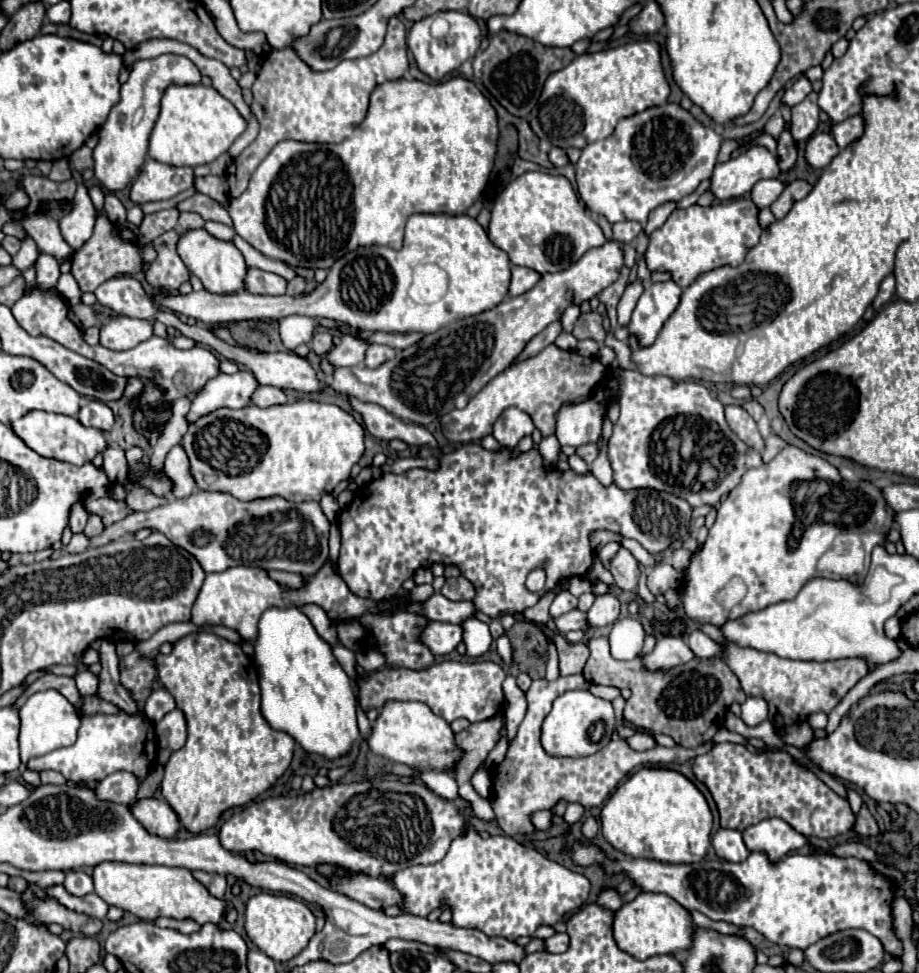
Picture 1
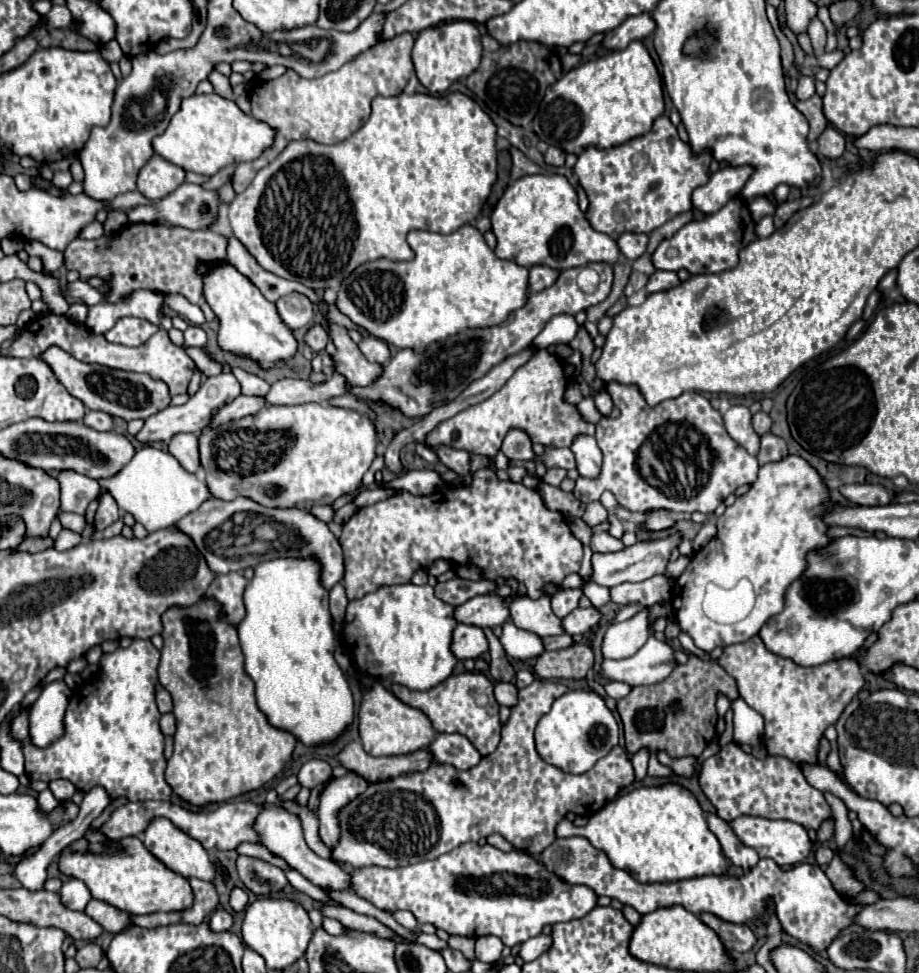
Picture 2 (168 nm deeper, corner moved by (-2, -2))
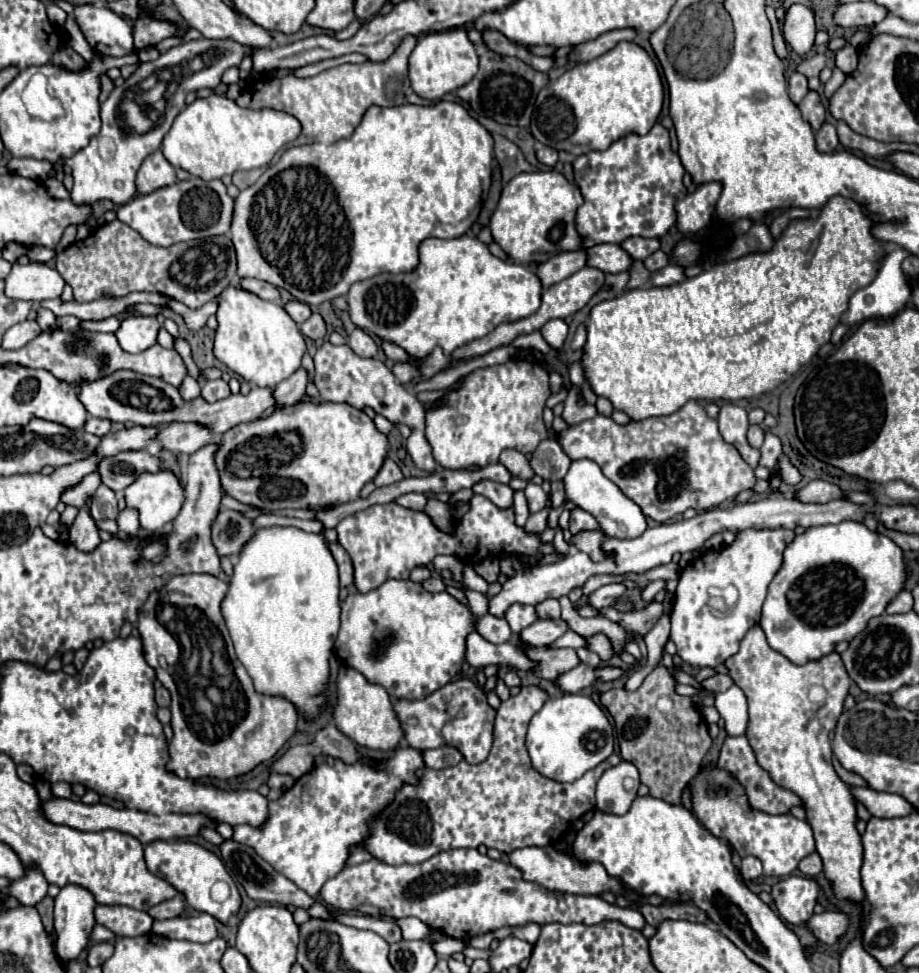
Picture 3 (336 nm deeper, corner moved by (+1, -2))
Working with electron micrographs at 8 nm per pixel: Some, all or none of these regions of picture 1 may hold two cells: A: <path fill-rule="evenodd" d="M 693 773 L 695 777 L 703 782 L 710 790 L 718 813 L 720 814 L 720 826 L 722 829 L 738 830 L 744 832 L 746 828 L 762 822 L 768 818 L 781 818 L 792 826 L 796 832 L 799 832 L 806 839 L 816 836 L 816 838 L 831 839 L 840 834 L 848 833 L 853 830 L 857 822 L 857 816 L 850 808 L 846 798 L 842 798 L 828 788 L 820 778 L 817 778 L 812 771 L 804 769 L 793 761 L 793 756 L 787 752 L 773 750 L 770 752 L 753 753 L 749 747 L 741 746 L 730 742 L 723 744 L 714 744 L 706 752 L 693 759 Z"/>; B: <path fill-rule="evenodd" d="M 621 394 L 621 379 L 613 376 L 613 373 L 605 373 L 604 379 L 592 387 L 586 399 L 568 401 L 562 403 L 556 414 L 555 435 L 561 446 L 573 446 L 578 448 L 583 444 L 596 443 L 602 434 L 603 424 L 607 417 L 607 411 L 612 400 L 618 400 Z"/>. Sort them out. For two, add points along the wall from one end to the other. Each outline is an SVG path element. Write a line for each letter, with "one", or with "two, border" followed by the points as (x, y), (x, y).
A: one
B: one

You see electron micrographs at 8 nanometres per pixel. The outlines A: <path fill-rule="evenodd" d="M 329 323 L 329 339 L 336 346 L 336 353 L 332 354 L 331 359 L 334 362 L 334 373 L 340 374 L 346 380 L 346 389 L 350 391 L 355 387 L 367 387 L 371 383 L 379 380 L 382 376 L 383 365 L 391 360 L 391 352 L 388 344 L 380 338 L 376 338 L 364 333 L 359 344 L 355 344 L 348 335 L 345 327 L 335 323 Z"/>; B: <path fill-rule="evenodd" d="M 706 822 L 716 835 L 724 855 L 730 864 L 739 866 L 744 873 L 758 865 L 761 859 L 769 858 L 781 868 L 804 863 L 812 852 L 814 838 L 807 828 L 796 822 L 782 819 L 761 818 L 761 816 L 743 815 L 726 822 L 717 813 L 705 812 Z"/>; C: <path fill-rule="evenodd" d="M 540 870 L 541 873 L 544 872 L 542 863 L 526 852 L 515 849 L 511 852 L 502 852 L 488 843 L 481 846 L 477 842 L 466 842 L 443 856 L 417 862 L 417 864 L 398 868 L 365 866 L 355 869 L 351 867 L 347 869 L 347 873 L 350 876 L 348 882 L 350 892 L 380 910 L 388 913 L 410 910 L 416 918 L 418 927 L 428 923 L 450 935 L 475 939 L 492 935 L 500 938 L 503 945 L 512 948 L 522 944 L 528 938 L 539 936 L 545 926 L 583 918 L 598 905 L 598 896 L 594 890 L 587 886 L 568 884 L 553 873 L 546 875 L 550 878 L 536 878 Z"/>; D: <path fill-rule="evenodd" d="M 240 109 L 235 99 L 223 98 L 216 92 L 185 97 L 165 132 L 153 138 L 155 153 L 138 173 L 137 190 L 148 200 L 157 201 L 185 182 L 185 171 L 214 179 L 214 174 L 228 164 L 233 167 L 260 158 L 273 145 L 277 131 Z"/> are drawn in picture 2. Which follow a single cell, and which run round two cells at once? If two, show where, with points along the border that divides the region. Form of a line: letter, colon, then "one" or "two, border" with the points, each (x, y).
A: two, border (357, 344), (359, 351), (369, 361), (382, 365)
B: two, border (728, 822), (727, 824), (733, 833), (743, 843), (751, 847), (760, 859)
C: one
D: two, border (155, 154), (161, 155), (185, 170)

